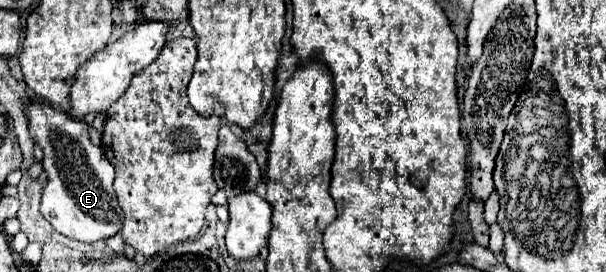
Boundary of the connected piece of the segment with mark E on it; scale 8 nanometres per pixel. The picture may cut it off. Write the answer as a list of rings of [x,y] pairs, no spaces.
[[[24,102],[22,110],[28,120],[28,132],[32,140],[42,148],[42,166],[48,174],[48,182],[42,192],[42,216],[64,236],[80,242],[104,240],[122,230],[124,214],[118,206],[112,182],[114,166],[102,156],[102,148],[90,142],[90,134],[84,122],[68,118],[66,112],[44,108],[38,102]]]

